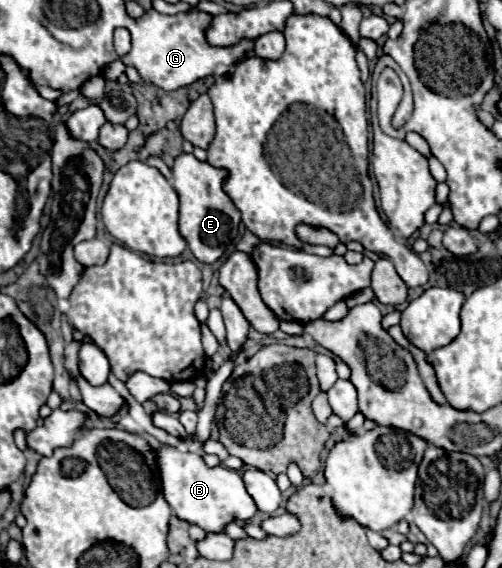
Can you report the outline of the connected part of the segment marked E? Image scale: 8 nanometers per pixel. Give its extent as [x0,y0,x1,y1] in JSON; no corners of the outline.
[172,153,240,263]

